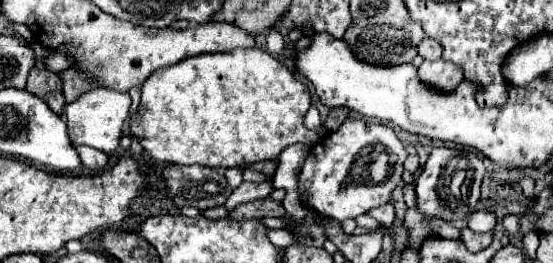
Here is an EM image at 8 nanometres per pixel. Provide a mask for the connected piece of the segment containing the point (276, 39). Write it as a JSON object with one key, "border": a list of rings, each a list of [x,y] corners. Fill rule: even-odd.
{"border":[[[273,24],[266,39],[266,48],[271,55],[283,56],[285,43],[282,35]]]}

